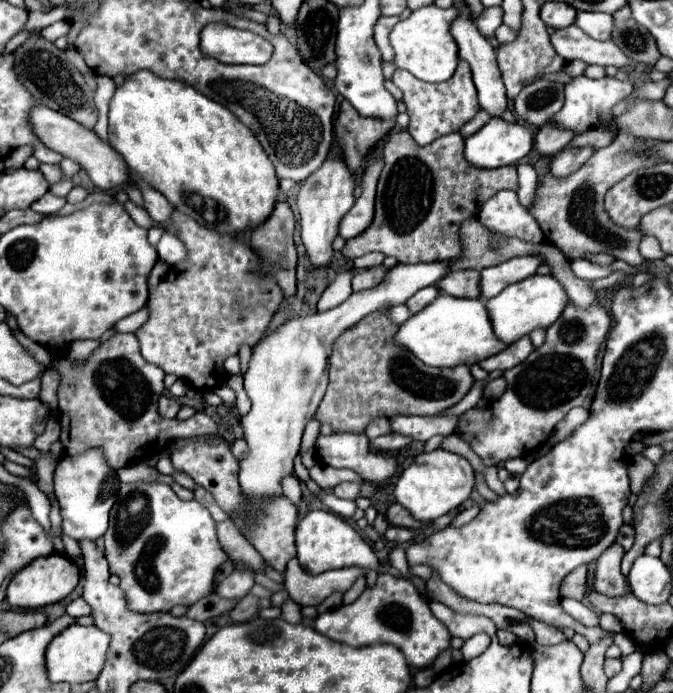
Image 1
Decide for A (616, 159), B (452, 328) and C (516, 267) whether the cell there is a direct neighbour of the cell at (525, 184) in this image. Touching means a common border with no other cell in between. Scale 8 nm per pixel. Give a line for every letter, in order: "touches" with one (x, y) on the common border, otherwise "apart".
A: touches (535, 195)
B: apart
C: apart

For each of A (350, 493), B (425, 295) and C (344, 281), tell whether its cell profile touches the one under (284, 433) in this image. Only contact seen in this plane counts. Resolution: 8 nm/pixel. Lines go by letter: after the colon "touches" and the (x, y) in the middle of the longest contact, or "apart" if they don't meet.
A: apart
B: touches (419, 290)
C: touches (336, 305)

